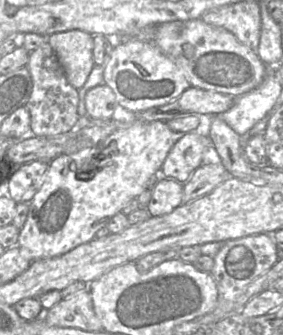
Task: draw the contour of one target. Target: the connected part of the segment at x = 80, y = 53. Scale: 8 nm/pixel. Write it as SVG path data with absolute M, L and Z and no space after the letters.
M73 29L50 35L48 43L63 67L69 84L80 89L95 65L93 35Z

